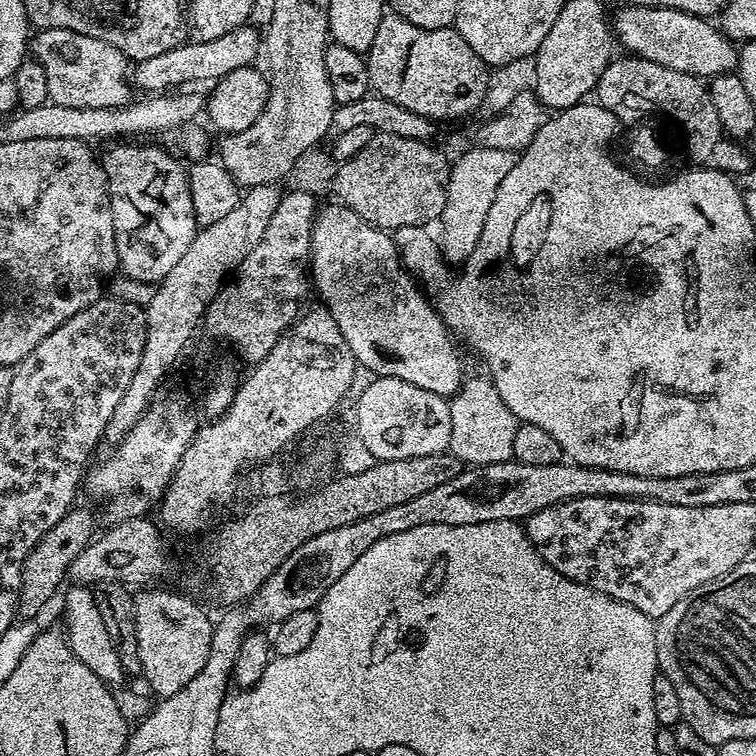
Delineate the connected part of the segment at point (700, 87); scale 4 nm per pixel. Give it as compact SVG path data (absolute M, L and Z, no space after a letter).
M624 54L621 57L621 60L620 57L613 58L606 70L602 70L602 78L598 78L594 89L595 103L613 112L617 118L624 118L627 112L653 112L656 116L665 116L680 127L684 148L696 159L693 161L729 174L747 170L748 156L744 153L744 144L724 131L711 101L709 85L701 77L670 66L658 66L658 62L644 60L641 56Z

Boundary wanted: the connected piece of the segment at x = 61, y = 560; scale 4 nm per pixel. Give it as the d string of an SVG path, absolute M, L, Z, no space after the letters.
M73 507L72 511L67 512L45 536L40 539L30 550L26 562L22 566L22 582L20 583L20 598L18 601L18 612L24 618L39 617L39 612L43 610L44 603L55 594L60 588L60 583L65 583L68 567L78 554L94 538L92 532L92 516L88 512L82 512L80 507Z

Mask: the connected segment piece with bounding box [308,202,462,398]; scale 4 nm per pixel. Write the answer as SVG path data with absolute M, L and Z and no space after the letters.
M331 203L325 208L323 205L312 222L312 241L308 247L310 280L324 299L321 300L323 307L327 308L334 322L338 322L338 330L342 330L342 338L346 338L346 346L350 346L357 365L361 369L369 368L373 377L398 378L439 396L453 397L462 385L460 356L452 345L454 337L437 312L435 303L401 264L400 249L385 229L358 218L354 210Z

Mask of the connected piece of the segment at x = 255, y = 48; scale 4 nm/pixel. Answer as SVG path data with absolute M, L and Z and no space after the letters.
M245 26L230 30L230 34L222 34L222 38L206 40L195 46L197 48L177 46L166 50L166 54L158 54L158 58L139 61L134 68L135 87L139 91L141 88L140 92L144 94L159 94L195 85L192 84L195 80L221 80L226 74L234 74L234 70L250 68L257 63L256 55L260 56L262 52L262 36L255 27Z

